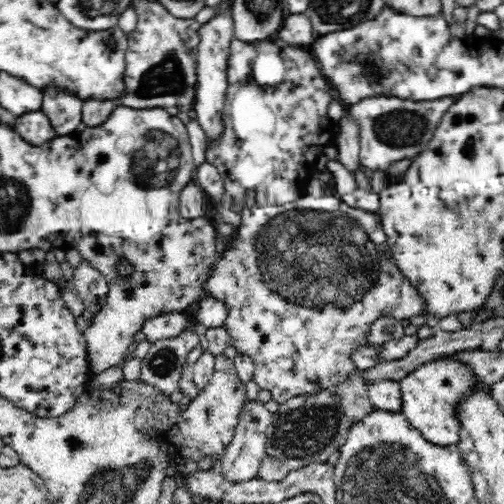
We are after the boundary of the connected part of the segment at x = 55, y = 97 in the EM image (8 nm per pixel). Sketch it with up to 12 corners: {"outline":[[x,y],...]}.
{"outline":[[42,88],[41,110],[58,136],[73,135],[83,102],[72,88]]}

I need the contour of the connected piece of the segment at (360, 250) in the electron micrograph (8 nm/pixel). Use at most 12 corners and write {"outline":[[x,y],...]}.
{"outline":[[244,207],[205,295],[281,405],[422,297],[379,214]]}

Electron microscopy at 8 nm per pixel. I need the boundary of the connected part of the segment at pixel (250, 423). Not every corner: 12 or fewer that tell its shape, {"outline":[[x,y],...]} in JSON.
{"outline":[[247,399],[217,465],[228,482],[258,477],[271,414]]}

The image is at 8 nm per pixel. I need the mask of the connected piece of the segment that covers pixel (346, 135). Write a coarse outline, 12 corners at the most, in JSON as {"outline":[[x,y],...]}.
{"outline":[[342,116],[335,141],[338,161],[353,174],[360,165],[358,126]]}

